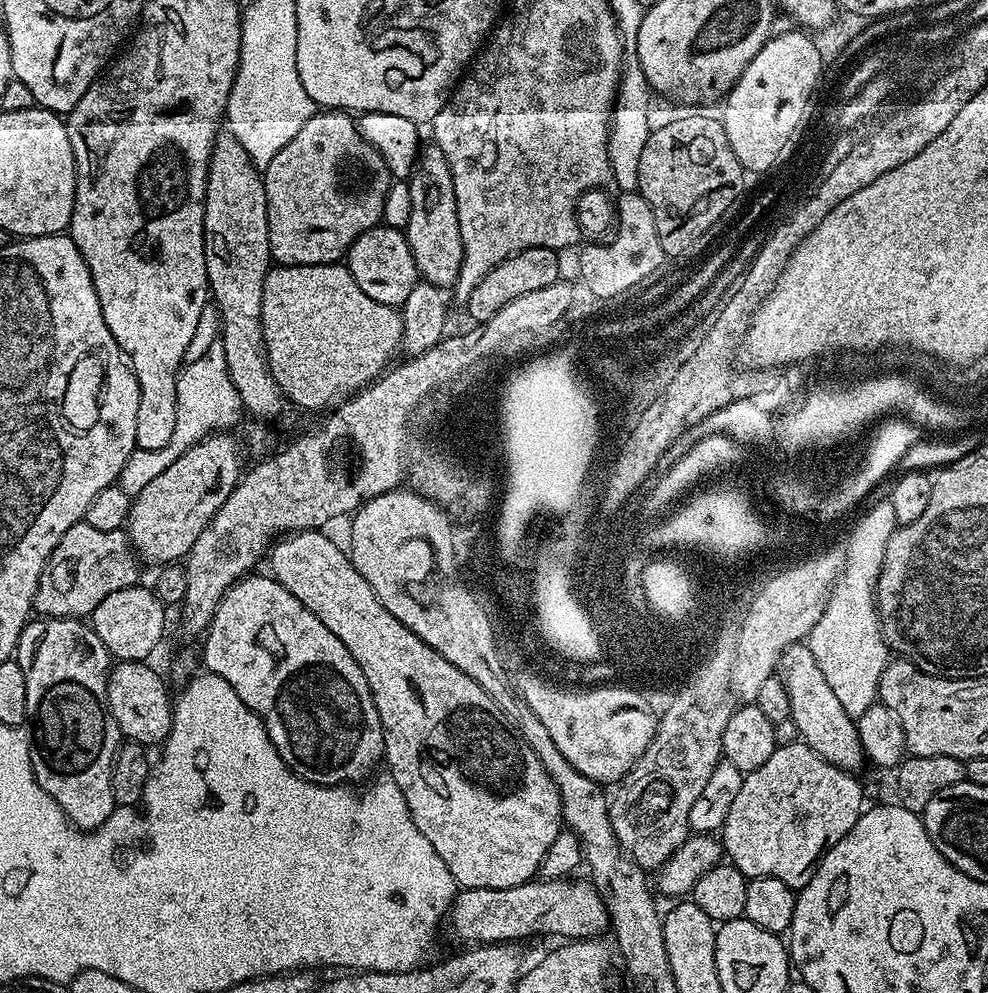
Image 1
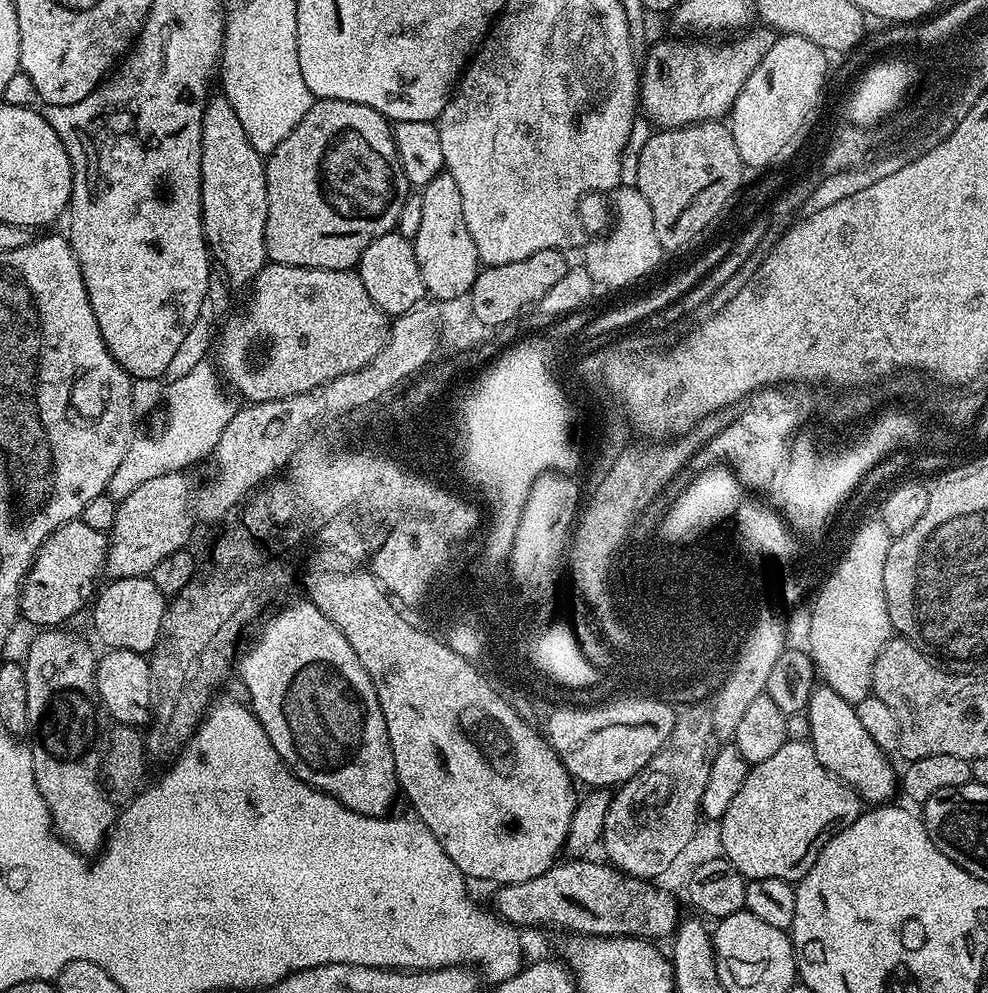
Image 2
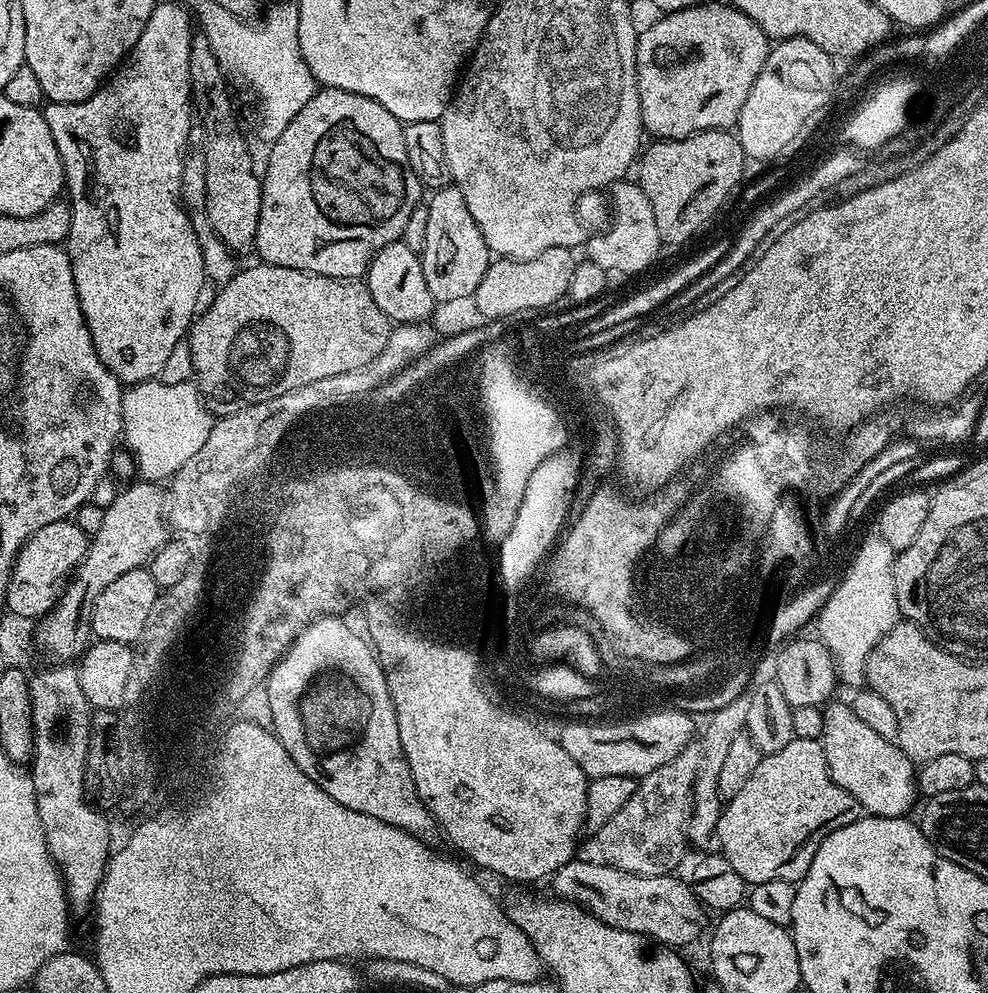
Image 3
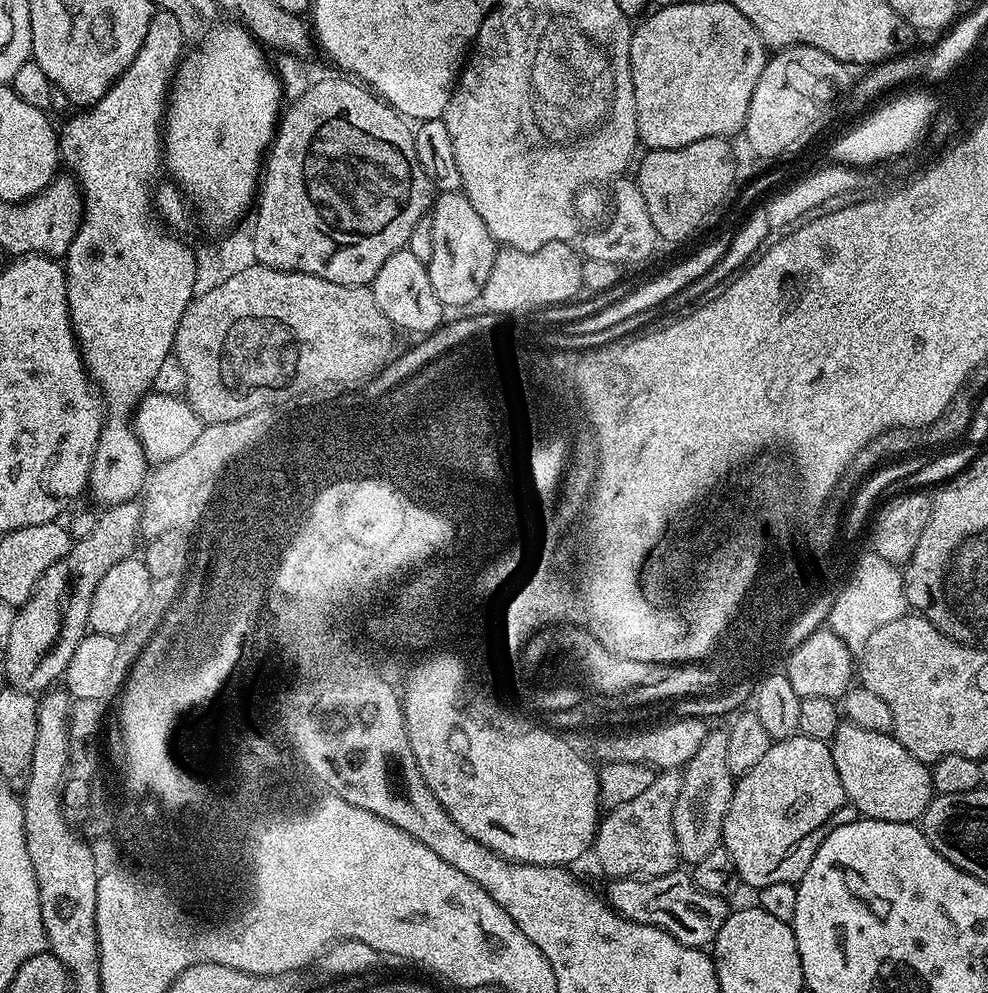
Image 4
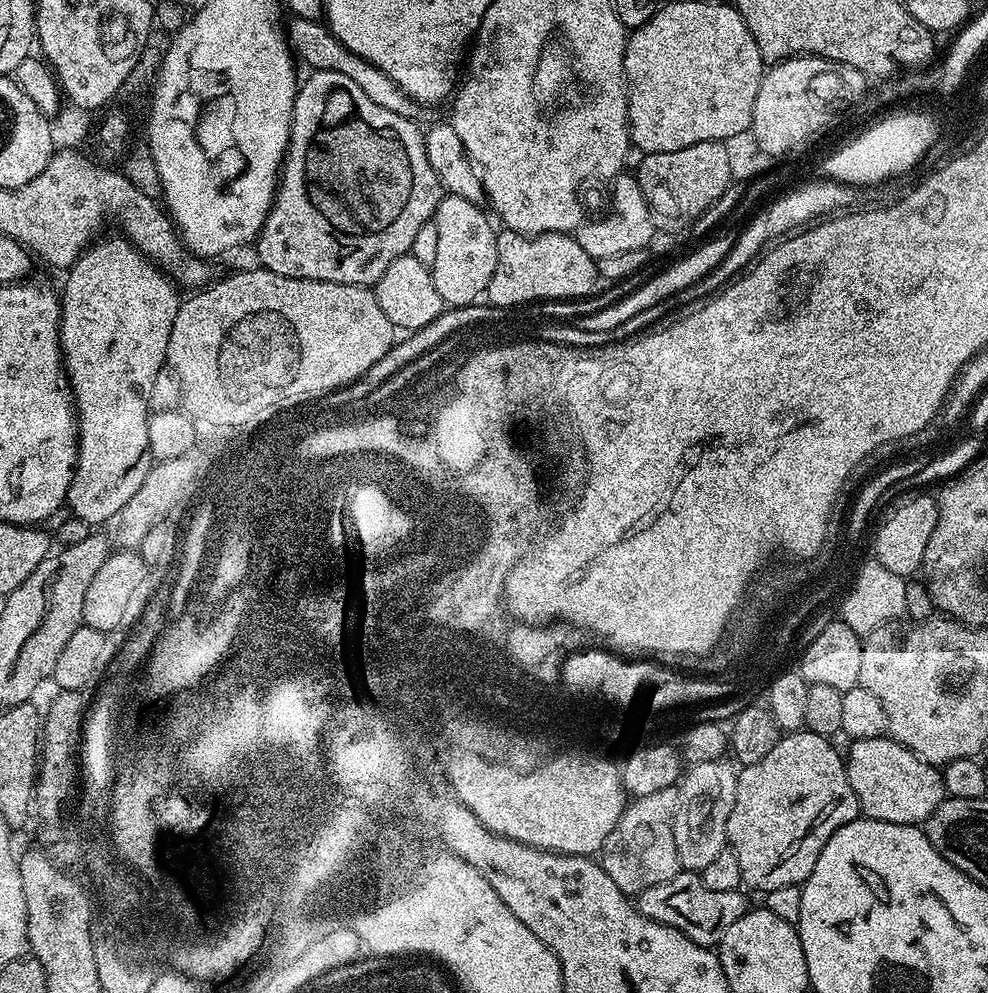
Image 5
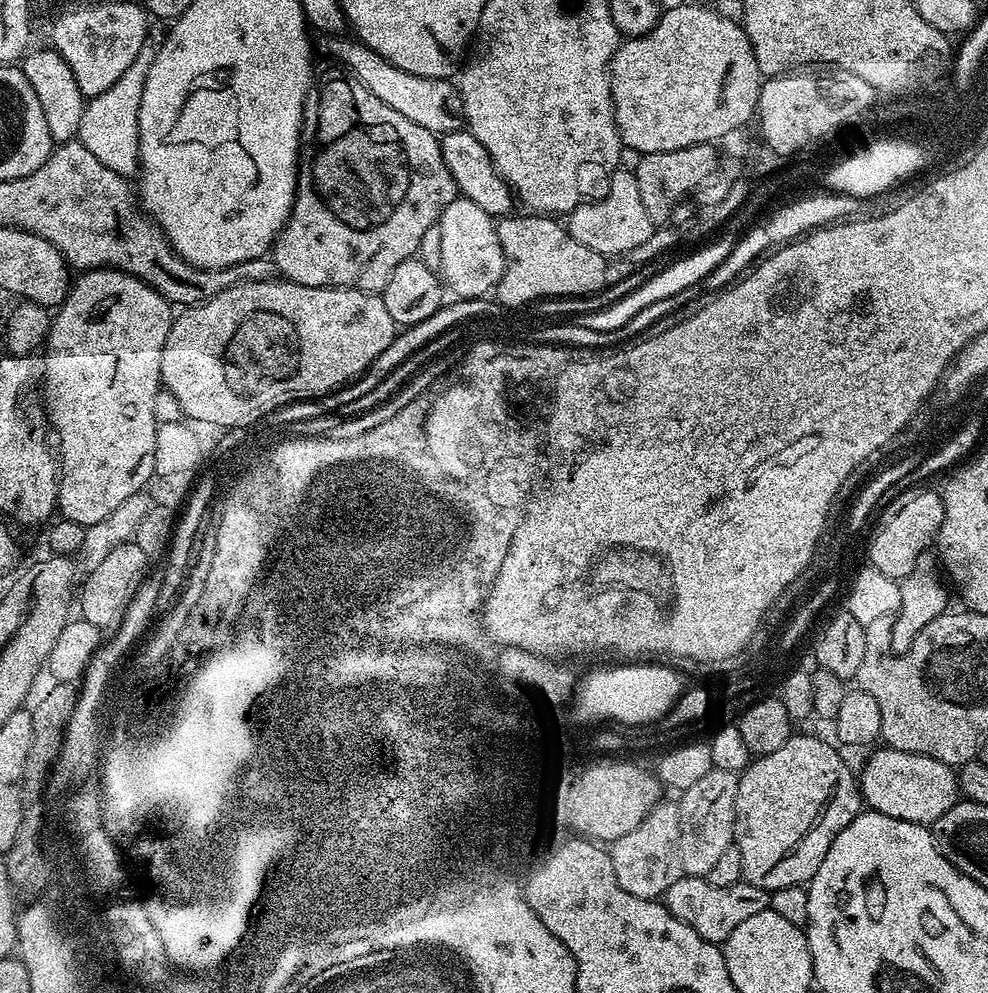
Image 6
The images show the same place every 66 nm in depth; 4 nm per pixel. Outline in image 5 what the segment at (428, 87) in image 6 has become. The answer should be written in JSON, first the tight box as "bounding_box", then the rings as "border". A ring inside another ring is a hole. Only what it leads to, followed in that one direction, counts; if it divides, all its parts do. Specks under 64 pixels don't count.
{"bounding_box":[286,18,418,118],"border":[[[292,18],[289,21],[289,24],[288,21],[286,24],[288,42],[292,46],[293,53],[301,61],[304,59],[309,64],[307,66],[309,69],[318,72],[334,70],[334,74],[342,74],[346,78],[351,78],[365,92],[366,98],[370,98],[370,102],[382,106],[382,110],[394,110],[394,114],[409,118],[417,115],[415,113],[418,111],[417,105],[405,96],[404,91],[389,76],[382,74],[382,70],[378,70],[378,66],[366,62],[366,58],[358,58],[358,54],[354,54],[354,50],[346,50],[346,46],[342,46],[342,42],[338,42],[334,38],[327,23],[306,18]]]}

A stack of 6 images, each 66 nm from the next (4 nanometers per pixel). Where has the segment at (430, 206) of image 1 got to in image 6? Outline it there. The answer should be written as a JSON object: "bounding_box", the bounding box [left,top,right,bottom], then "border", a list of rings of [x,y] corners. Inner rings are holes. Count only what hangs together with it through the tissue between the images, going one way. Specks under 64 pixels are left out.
{"bounding_box":[439,198,504,300],"border":[[[457,198],[442,210],[440,215],[442,230],[442,266],[439,275],[450,289],[453,297],[461,300],[475,300],[487,297],[495,289],[504,273],[502,242],[498,242],[496,220],[482,206]],[[452,287],[452,288],[451,288]]]}

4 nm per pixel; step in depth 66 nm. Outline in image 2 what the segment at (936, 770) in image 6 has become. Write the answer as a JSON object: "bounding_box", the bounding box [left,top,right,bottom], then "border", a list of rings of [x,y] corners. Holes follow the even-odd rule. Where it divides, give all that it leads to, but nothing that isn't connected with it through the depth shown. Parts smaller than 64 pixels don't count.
{"bounding_box":[806,686,898,806],"border":[[[816,686],[808,699],[806,713],[812,732],[810,743],[814,754],[818,754],[818,762],[848,785],[861,801],[872,806],[891,801],[892,791],[898,788],[898,772],[888,761],[891,760],[889,753],[883,752],[878,742],[874,742],[874,738],[870,738],[870,733],[862,727],[854,705],[846,702],[846,698],[832,688]]]}

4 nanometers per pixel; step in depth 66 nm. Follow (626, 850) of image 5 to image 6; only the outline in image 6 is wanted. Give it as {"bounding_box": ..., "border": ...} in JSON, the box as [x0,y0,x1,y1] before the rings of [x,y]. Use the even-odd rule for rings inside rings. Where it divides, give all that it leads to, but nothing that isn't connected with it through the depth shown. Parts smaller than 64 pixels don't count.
{"bounding_box":[610,803,684,900],"border":[[[657,803],[634,830],[622,834],[622,838],[611,841],[610,863],[614,870],[614,878],[626,894],[634,894],[638,898],[655,900],[663,897],[674,882],[684,875],[682,858],[678,850],[680,837],[680,810],[675,803]]]}

